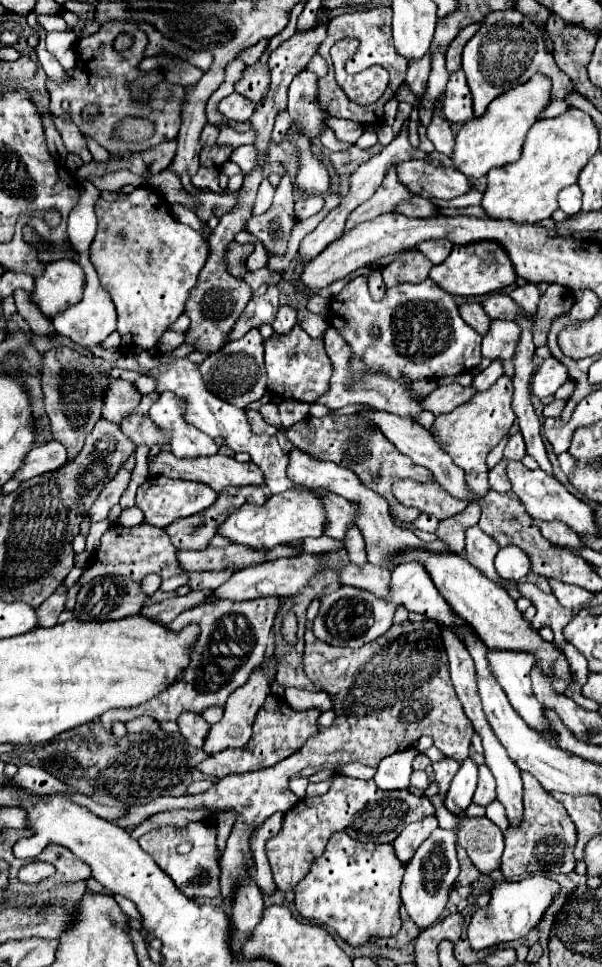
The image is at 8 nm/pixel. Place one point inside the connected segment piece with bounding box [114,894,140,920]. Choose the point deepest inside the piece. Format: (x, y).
(128, 908)

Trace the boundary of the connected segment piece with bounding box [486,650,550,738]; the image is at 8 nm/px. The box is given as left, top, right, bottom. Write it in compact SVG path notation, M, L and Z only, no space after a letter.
M488 650L486 660L488 660L488 668L490 668L492 676L498 680L498 684L506 692L512 708L526 720L526 724L530 728L534 728L542 736L550 738L548 722L544 718L544 706L540 706L540 702L532 696L532 688L530 688L530 670L532 670L532 664L536 662L534 654L532 652L516 652L516 650Z

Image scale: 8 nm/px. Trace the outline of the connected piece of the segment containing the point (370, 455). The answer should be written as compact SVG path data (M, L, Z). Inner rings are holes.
M358 414L352 416L322 416L322 418L306 418L300 424L294 424L292 428L284 430L284 434L288 436L288 440L302 452L310 454L314 460L330 460L336 462L344 468L350 468L352 472L356 472L362 480L362 484L366 484L368 488L372 488L374 492L380 492L380 496L384 496L392 508L392 514L404 522L412 522L412 516L420 516L420 512L412 510L412 508L404 508L400 502L396 502L396 498L392 496L392 484L398 478L412 478L416 482L424 482L424 480L432 480L432 474L424 468L414 464L408 456L400 454L394 444L380 432L380 428L376 428L374 424L368 424L368 420L364 420Z

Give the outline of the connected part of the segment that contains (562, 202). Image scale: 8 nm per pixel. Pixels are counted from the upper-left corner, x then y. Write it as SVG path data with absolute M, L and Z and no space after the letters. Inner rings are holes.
M576 184L574 186L568 186L568 188L564 188L562 192L560 192L560 196L558 196L558 208L562 210L562 212L566 212L566 214L576 214L576 212L580 212L580 188L576 188Z

